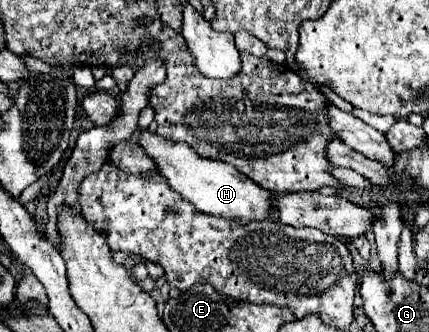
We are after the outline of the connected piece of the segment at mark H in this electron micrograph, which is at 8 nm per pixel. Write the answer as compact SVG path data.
M138 128L140 148L152 156L158 172L168 180L170 188L176 190L182 198L186 198L192 206L196 206L204 214L214 214L222 218L238 218L240 222L250 220L266 220L272 210L272 192L260 188L252 180L248 180L242 172L232 168L228 162L202 158L184 142L170 142L150 132L148 128Z

